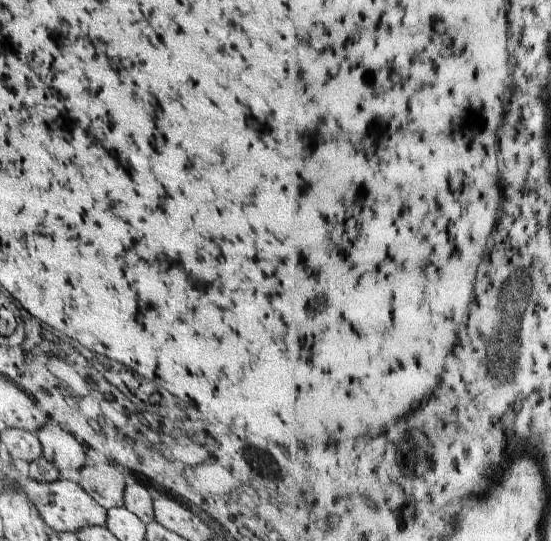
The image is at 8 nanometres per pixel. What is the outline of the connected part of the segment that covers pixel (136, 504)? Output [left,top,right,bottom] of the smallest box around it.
[124,477,155,524]

